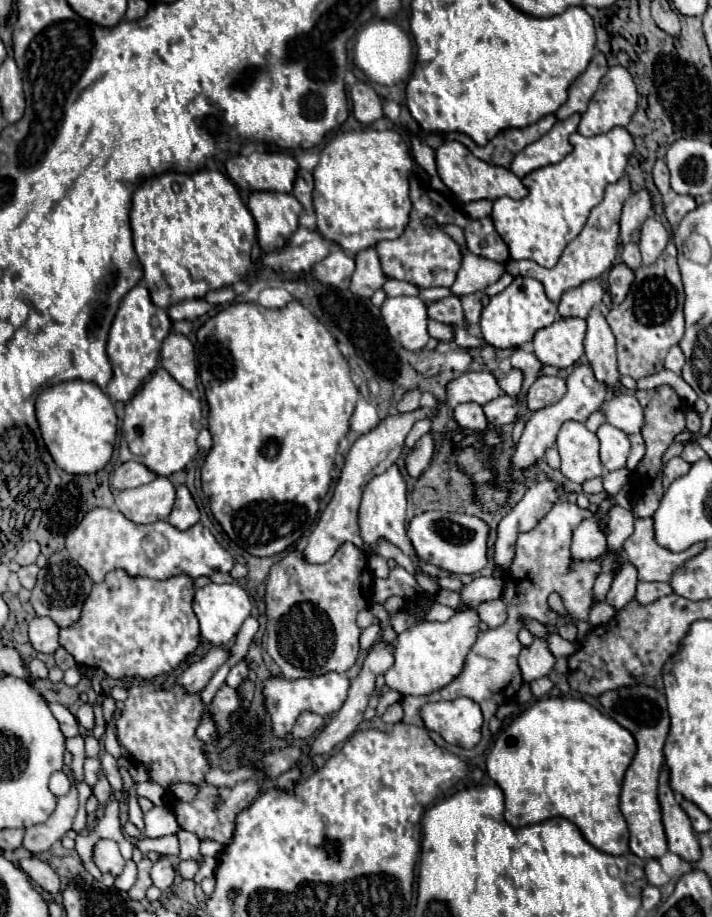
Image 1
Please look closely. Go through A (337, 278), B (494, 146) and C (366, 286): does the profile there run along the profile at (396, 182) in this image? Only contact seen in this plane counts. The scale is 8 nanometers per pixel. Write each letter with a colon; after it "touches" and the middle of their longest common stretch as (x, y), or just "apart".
A: touches (344, 251)
B: apart
C: touches (363, 250)

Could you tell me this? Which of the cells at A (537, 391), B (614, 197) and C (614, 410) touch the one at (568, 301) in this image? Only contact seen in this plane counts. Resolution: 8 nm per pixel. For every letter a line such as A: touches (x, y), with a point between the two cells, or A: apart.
A: apart
B: touches (578, 286)
C: apart

